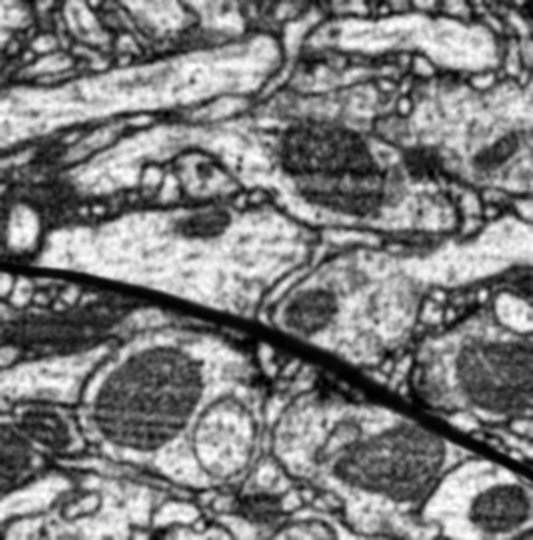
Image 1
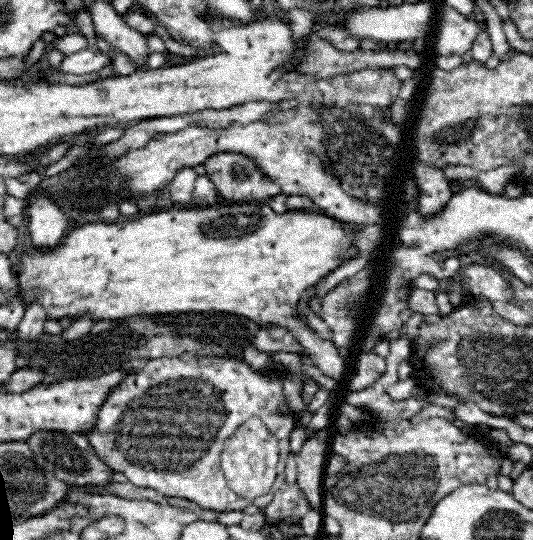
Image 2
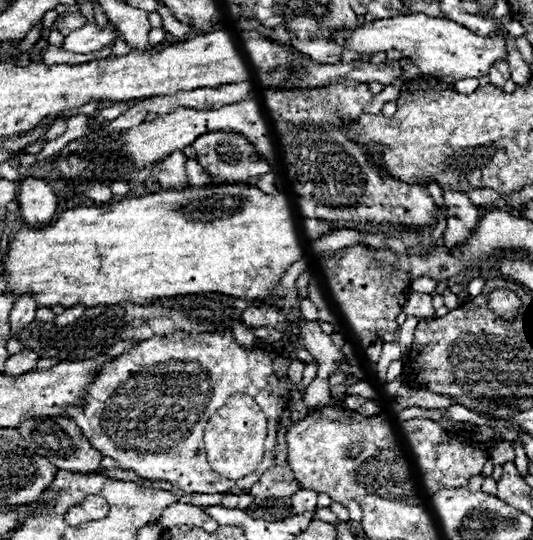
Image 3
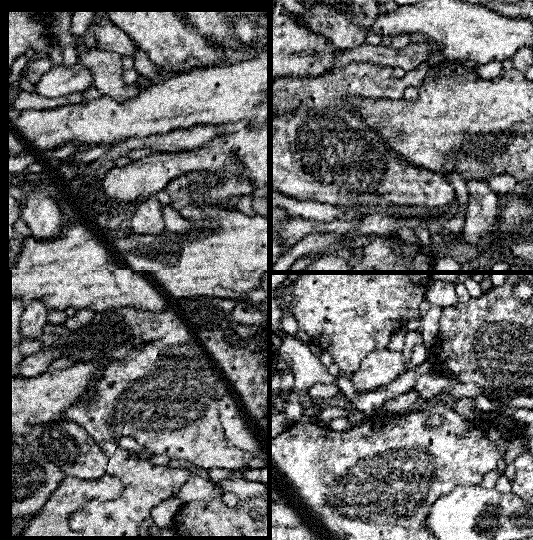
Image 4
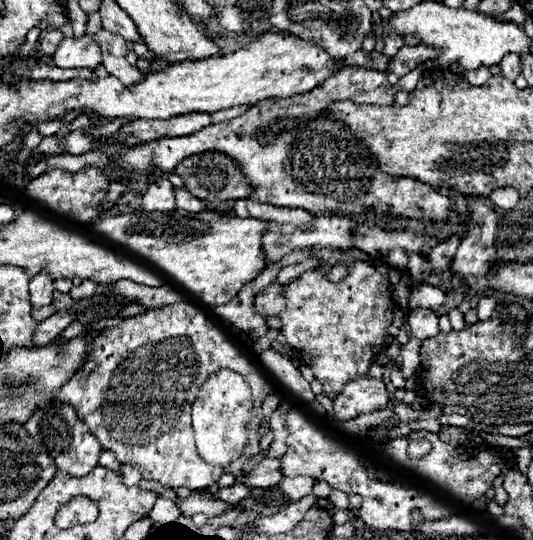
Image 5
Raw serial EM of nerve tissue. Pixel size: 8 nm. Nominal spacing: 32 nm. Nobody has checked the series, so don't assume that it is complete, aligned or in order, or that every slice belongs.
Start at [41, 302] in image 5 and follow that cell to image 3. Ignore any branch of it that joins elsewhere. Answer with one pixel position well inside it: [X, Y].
[23, 313]

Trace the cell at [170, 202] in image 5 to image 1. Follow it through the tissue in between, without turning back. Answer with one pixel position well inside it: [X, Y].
[152, 179]

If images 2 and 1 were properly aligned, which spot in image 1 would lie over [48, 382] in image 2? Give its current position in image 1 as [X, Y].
[36, 356]

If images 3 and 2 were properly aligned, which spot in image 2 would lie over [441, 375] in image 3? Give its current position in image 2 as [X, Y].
[453, 374]

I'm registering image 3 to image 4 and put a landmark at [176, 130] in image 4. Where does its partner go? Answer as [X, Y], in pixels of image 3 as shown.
[202, 88]

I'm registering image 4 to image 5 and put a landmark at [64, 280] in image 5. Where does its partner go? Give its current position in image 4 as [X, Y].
[58, 314]

